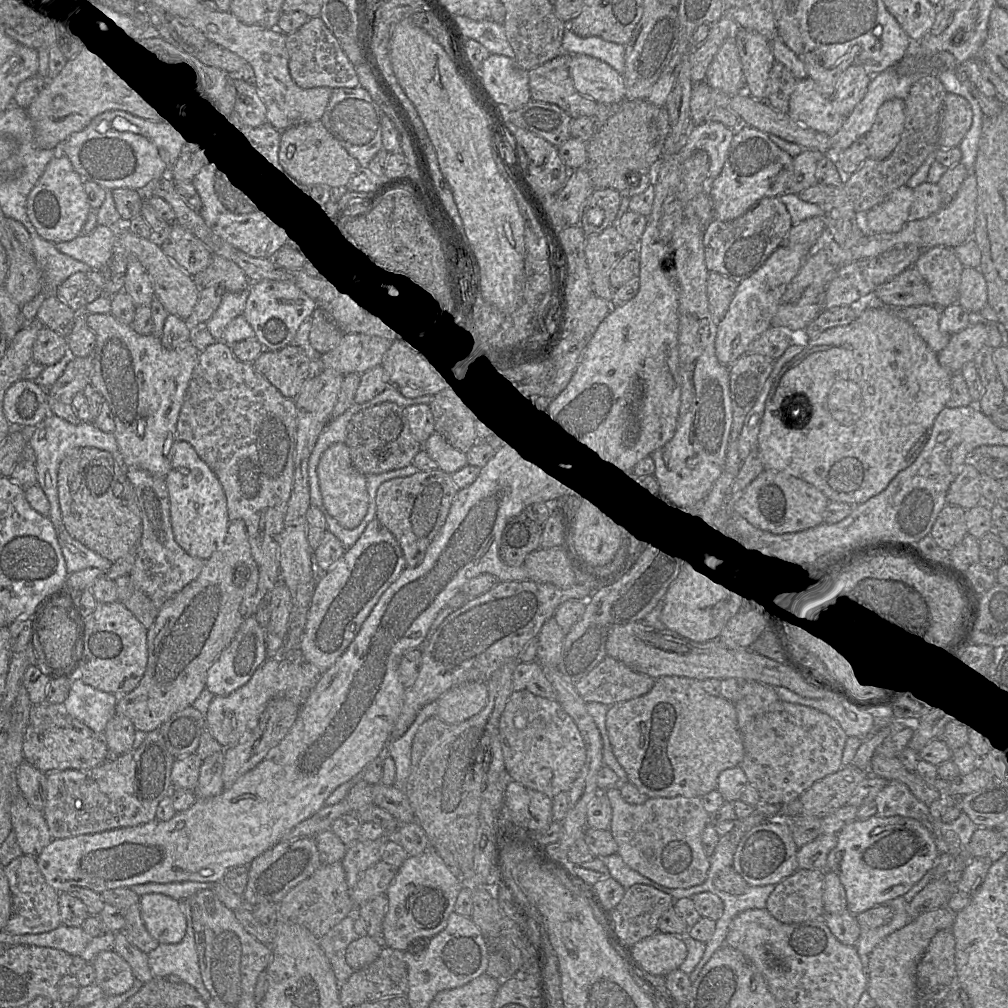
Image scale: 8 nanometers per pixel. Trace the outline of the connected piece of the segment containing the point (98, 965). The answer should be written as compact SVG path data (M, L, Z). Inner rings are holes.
M113 949L101 951L90 963L95 969L95 981L106 997L128 991L135 977L130 965Z

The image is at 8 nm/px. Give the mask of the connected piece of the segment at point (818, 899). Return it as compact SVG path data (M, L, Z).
M798 869L775 885L766 909L784 924L824 919L825 875L821 869Z

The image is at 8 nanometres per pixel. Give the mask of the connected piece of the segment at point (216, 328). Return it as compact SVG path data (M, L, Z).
M248 290L238 293L226 292L211 318L203 325L217 340L222 340L222 335L227 325L237 316L243 314Z

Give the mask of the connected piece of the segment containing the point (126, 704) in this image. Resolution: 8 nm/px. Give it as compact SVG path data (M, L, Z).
M230 521L223 544L205 561L199 576L164 603L154 624L147 630L148 662L145 673L134 690L119 696L116 714L129 718L136 730L148 733L158 729L176 712L193 706L206 688L208 670L230 645L245 620L240 612L244 590L235 578L235 571L255 567L258 565L251 553L244 521Z

